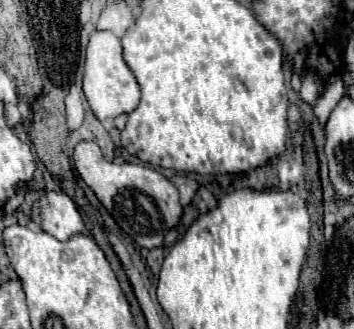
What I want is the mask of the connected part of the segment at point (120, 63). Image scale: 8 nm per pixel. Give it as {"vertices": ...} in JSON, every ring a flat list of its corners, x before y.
{"vertices":[[94,32,88,42,86,52,86,72,84,72,84,94,98,120,116,118,118,114,130,114,140,102,140,88,130,68,122,58,120,40,112,32]]}

